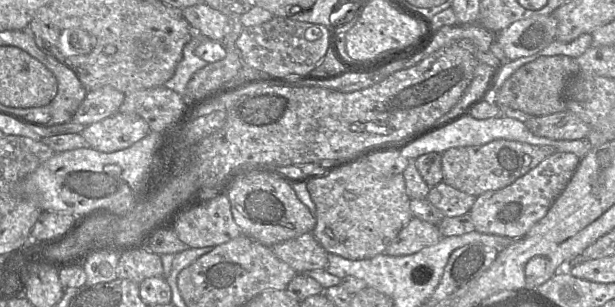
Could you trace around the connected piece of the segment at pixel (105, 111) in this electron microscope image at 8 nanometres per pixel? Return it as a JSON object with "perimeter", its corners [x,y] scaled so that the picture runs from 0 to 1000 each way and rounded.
{"perimeter":[[[180,280],[143,293],[117,394],[138,410],[161,397],[190,368],[202,322],[203,306]]]}

